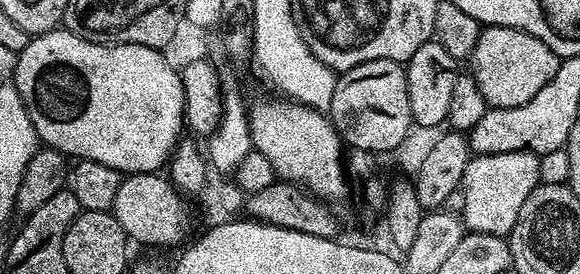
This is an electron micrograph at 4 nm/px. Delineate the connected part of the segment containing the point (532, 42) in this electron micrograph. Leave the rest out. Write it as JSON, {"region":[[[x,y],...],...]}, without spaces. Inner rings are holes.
{"region":[[[490,25],[480,30],[478,47],[474,47],[470,58],[470,72],[488,106],[494,109],[518,107],[530,103],[530,99],[554,79],[561,60],[553,49],[542,43],[542,39],[526,35],[526,31]]]}

